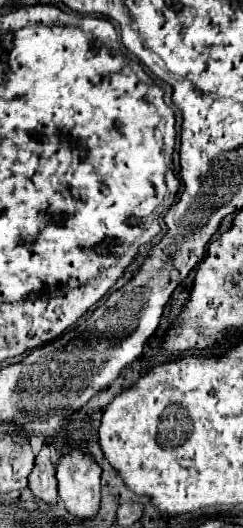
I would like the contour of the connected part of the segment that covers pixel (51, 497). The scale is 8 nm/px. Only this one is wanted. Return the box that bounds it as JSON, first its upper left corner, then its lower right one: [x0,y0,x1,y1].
[28,447,58,503]

